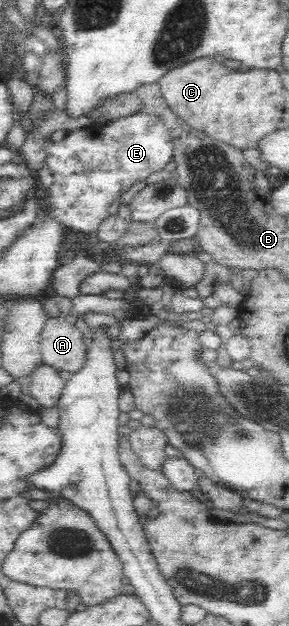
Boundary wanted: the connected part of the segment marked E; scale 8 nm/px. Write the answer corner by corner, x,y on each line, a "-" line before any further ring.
143,109
102,125
74,129
61,141
55,142
49,137
44,141
44,150
46,167
53,175
48,196
55,218
59,219
63,226
74,229
75,232
97,235
101,223
107,218
110,205
119,199
122,193
129,191
135,183
145,181
149,175
171,168
174,147
166,125
154,112

